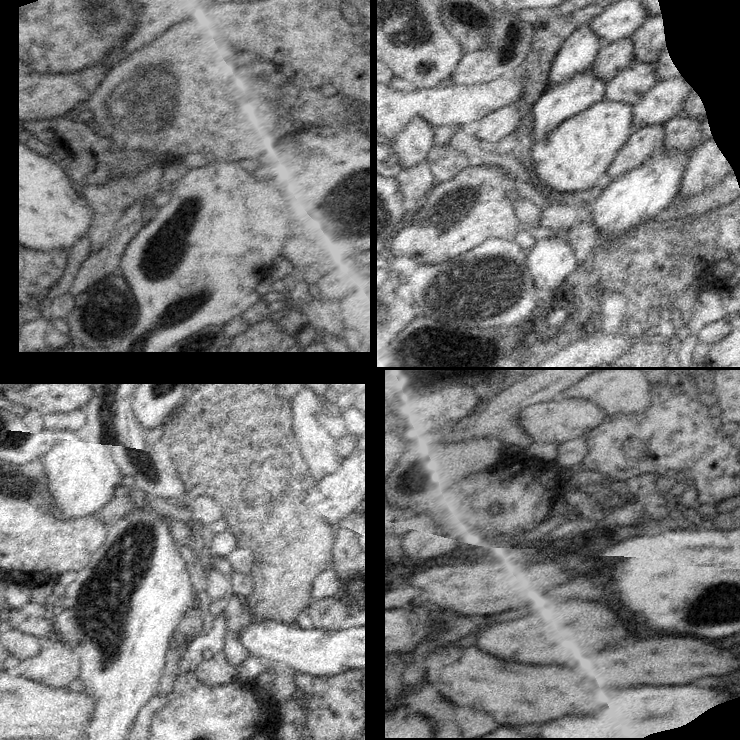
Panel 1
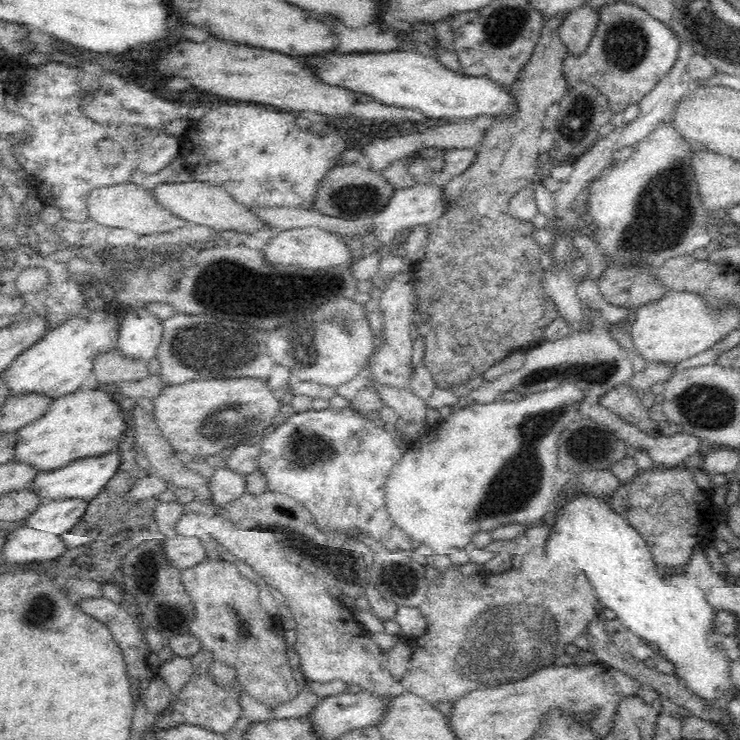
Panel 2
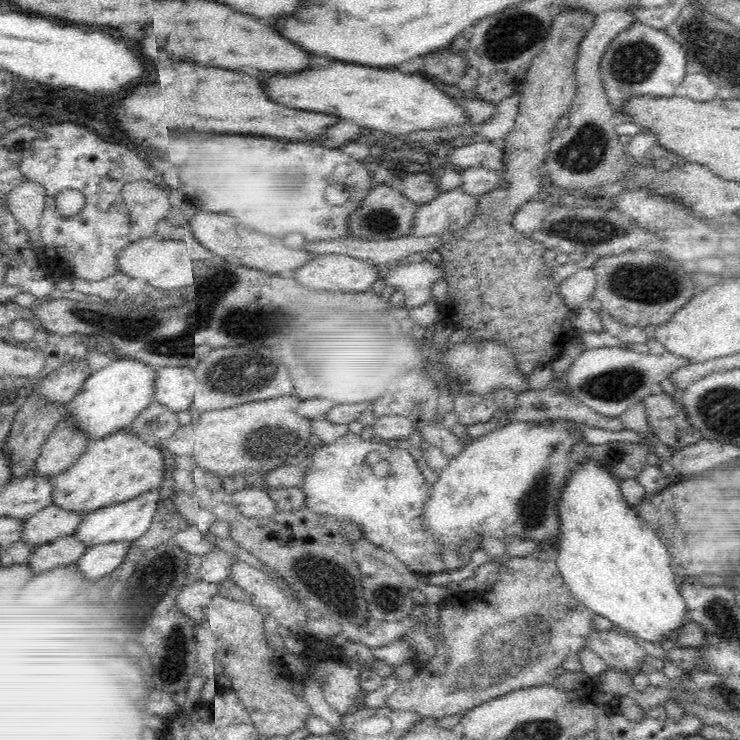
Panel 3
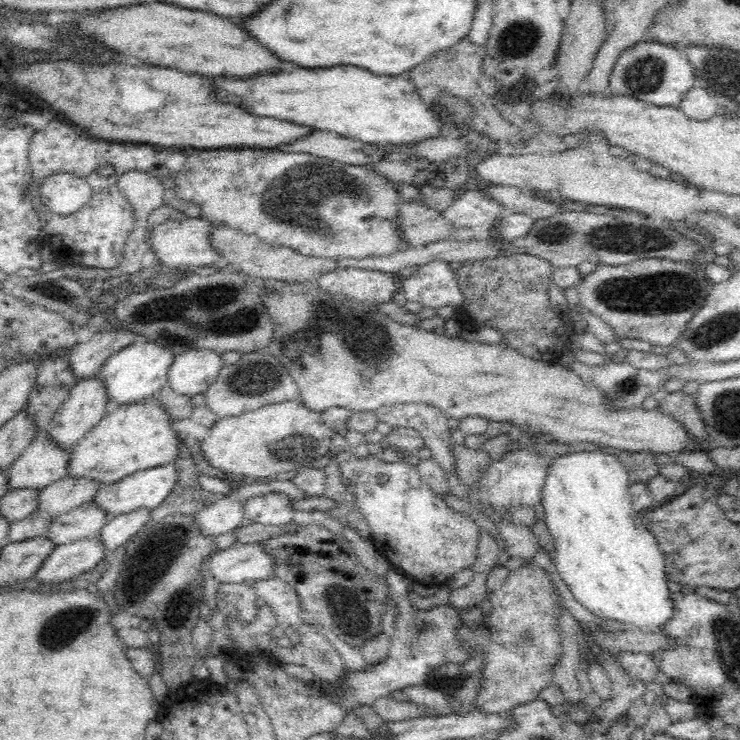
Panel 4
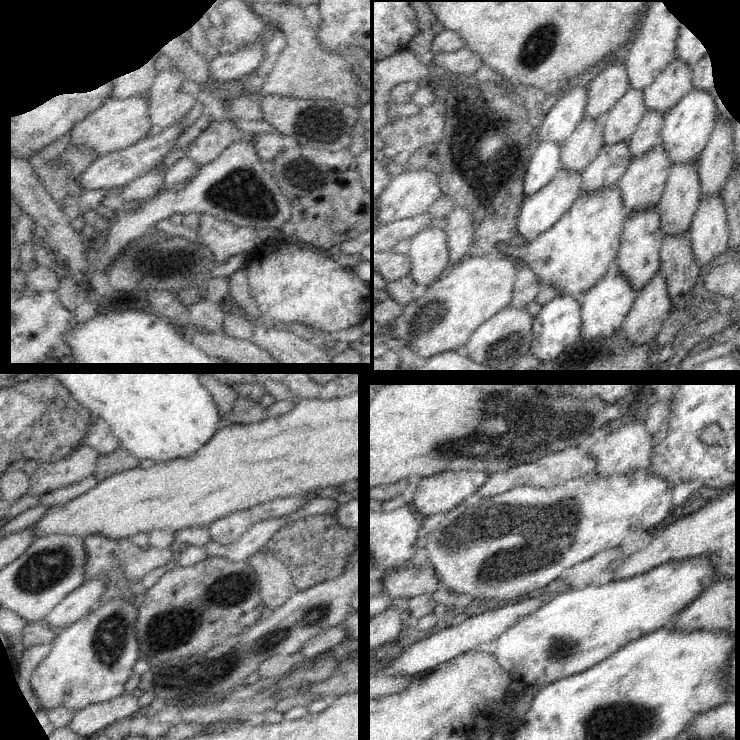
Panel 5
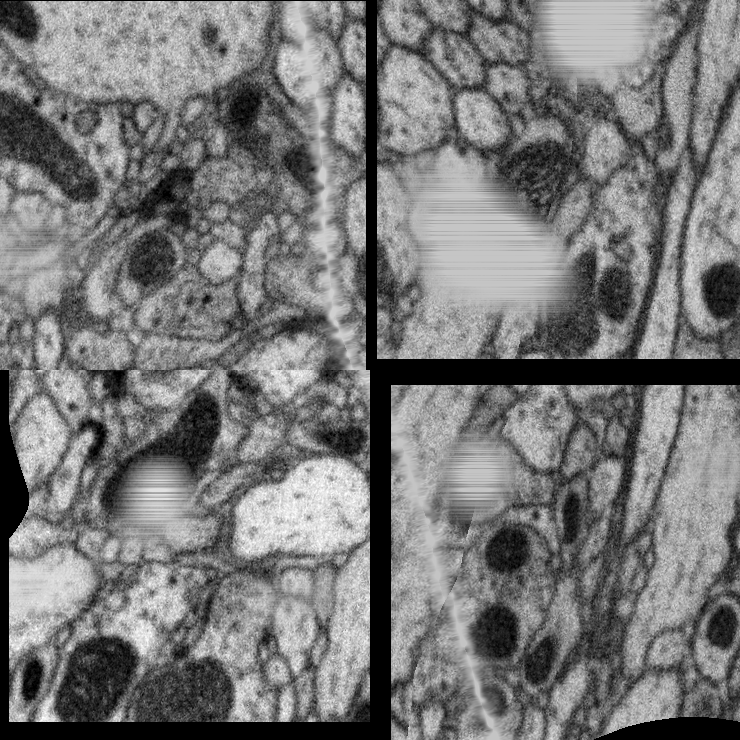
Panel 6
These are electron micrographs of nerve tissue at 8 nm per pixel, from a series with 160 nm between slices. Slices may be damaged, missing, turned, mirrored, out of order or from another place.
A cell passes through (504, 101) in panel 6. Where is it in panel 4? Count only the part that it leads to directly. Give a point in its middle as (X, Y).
(85, 359)

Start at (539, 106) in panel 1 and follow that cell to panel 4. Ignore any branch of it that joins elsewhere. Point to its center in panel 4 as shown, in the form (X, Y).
(144, 491)

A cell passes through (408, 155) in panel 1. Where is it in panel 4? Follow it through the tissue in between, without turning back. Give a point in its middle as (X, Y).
(268, 509)

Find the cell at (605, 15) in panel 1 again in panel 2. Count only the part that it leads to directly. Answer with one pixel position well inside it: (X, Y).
(28, 544)

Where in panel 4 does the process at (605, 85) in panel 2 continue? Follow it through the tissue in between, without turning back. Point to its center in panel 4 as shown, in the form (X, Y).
(649, 71)

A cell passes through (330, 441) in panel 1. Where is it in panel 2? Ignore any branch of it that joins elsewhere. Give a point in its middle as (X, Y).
(392, 365)

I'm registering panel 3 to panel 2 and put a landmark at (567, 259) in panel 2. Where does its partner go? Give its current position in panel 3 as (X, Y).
(577, 277)

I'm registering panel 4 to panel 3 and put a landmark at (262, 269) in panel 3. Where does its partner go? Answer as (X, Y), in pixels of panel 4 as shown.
(264, 281)

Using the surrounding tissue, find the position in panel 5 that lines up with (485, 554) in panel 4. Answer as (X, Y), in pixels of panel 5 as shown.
(231, 294)

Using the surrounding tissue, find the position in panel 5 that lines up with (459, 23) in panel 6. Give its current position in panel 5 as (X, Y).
(662, 259)

